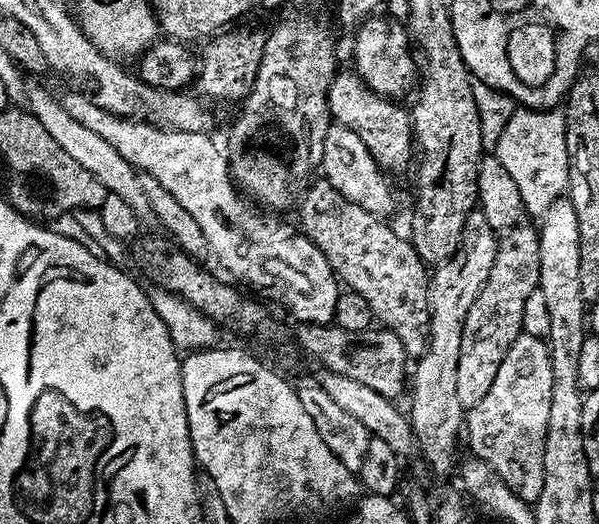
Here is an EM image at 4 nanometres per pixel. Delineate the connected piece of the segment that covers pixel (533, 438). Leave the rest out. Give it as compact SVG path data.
M522 332L509 347L497 379L489 387L489 395L481 403L470 406L465 417L465 437L471 440L471 449L478 460L484 461L509 486L521 500L534 503L541 495L543 482L543 456L545 455L545 435L549 431L549 403L553 399L553 363L551 347L544 338Z

